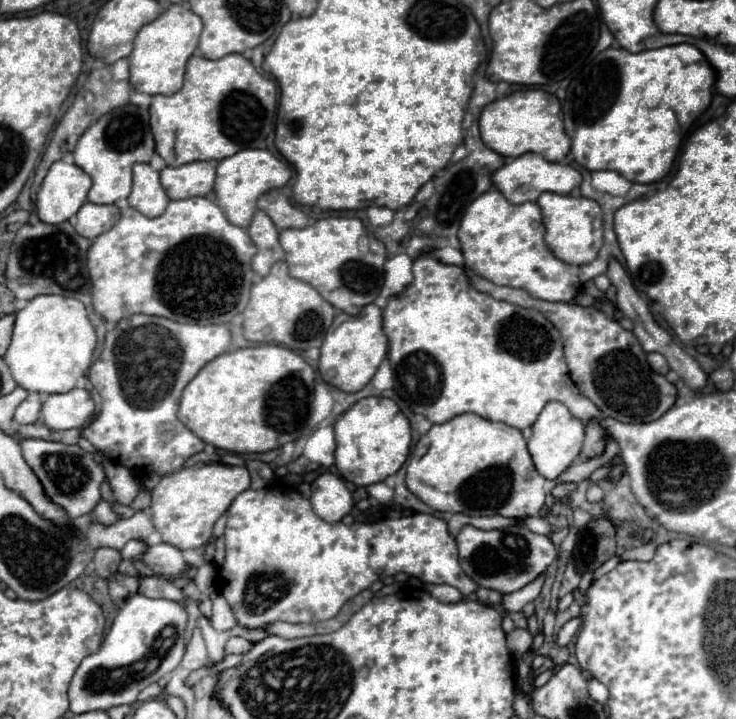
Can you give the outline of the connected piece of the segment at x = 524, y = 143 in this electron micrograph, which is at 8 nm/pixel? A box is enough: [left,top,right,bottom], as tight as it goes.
[479,88,571,162]

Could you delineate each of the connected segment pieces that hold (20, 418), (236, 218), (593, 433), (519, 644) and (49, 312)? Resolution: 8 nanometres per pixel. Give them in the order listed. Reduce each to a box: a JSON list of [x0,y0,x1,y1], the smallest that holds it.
[[15,394,41,424],[213,148,291,228],[581,420,605,460],[507,628,533,660],[5,296,95,394]]

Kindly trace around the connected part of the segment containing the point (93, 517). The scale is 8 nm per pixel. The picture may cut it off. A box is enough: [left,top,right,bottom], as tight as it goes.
[87,500,119,524]

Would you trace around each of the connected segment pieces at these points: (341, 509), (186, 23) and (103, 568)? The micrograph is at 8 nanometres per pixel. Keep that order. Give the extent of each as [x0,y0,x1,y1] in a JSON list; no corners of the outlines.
[[311,472,353,522],[129,4,203,94],[93,548,121,578]]

